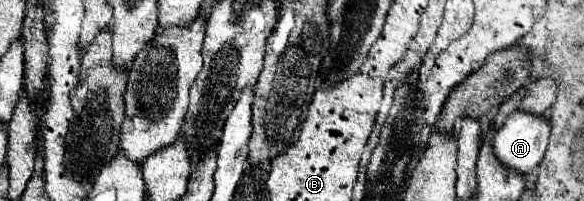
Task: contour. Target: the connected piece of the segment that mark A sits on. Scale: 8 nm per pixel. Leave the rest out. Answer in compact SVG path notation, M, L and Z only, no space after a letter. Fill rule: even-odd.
M515 112L493 136L495 158L503 168L531 174L541 162L549 140L549 122L527 112Z

